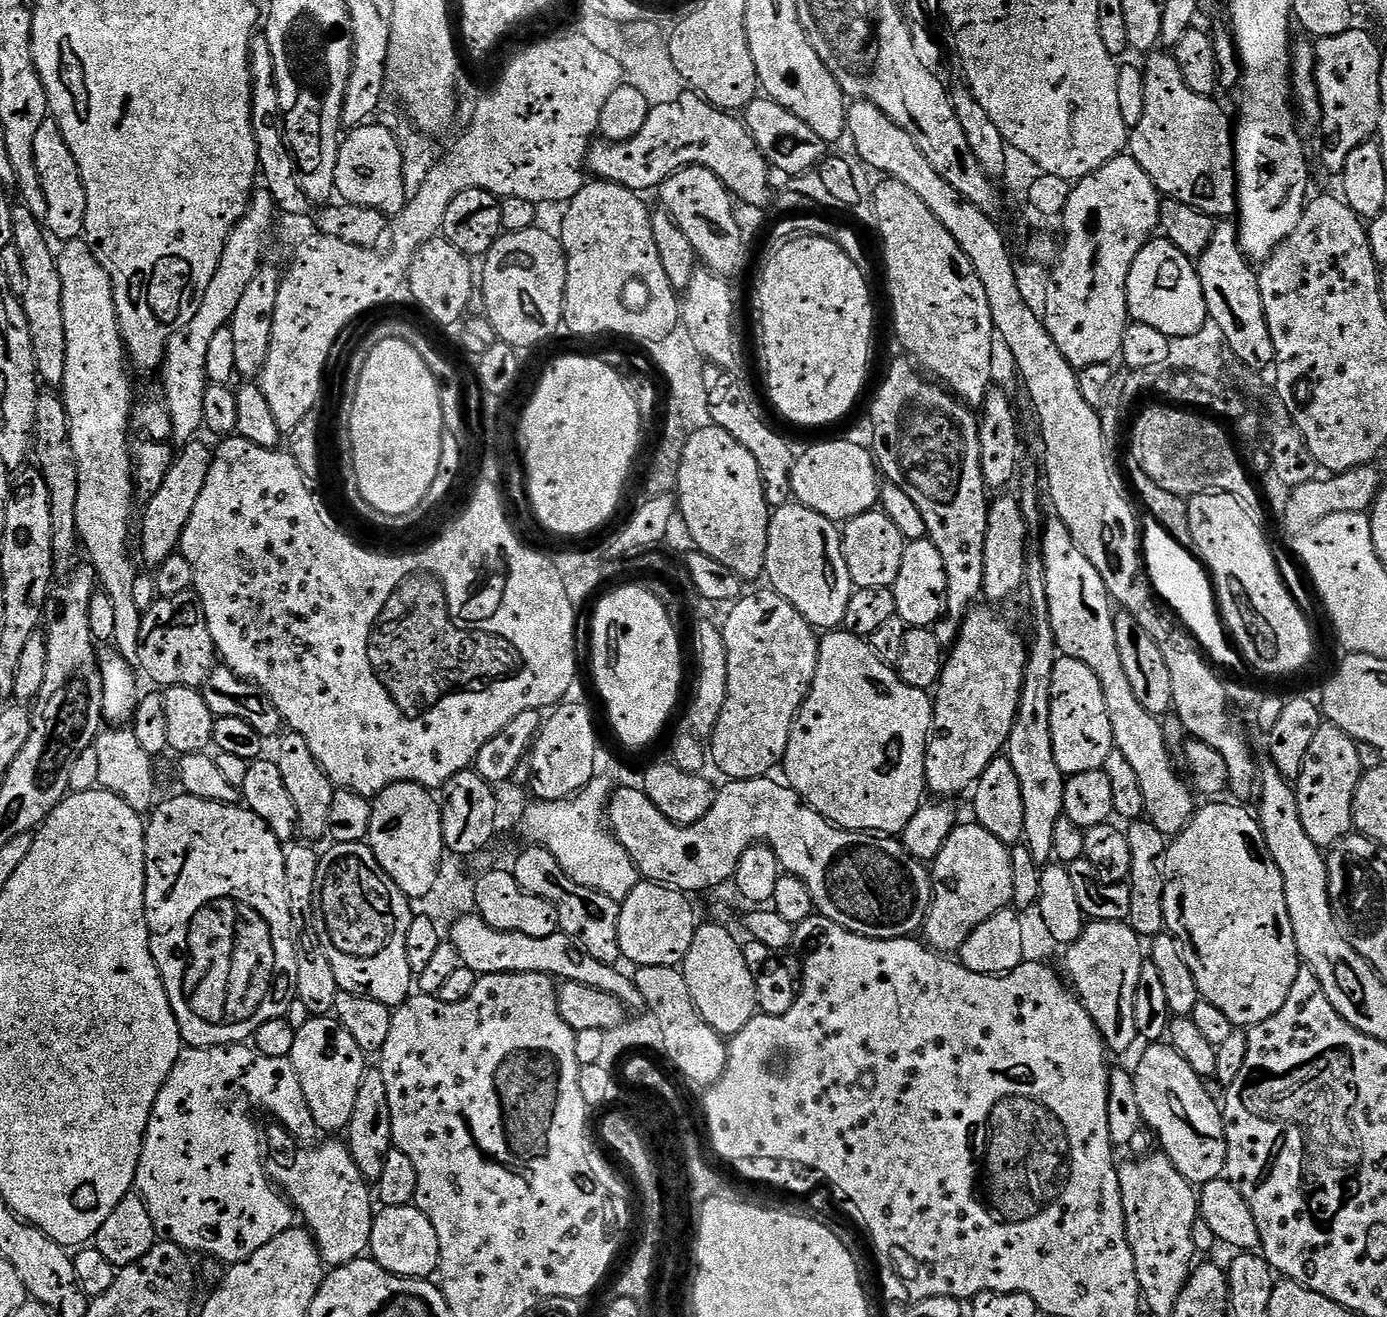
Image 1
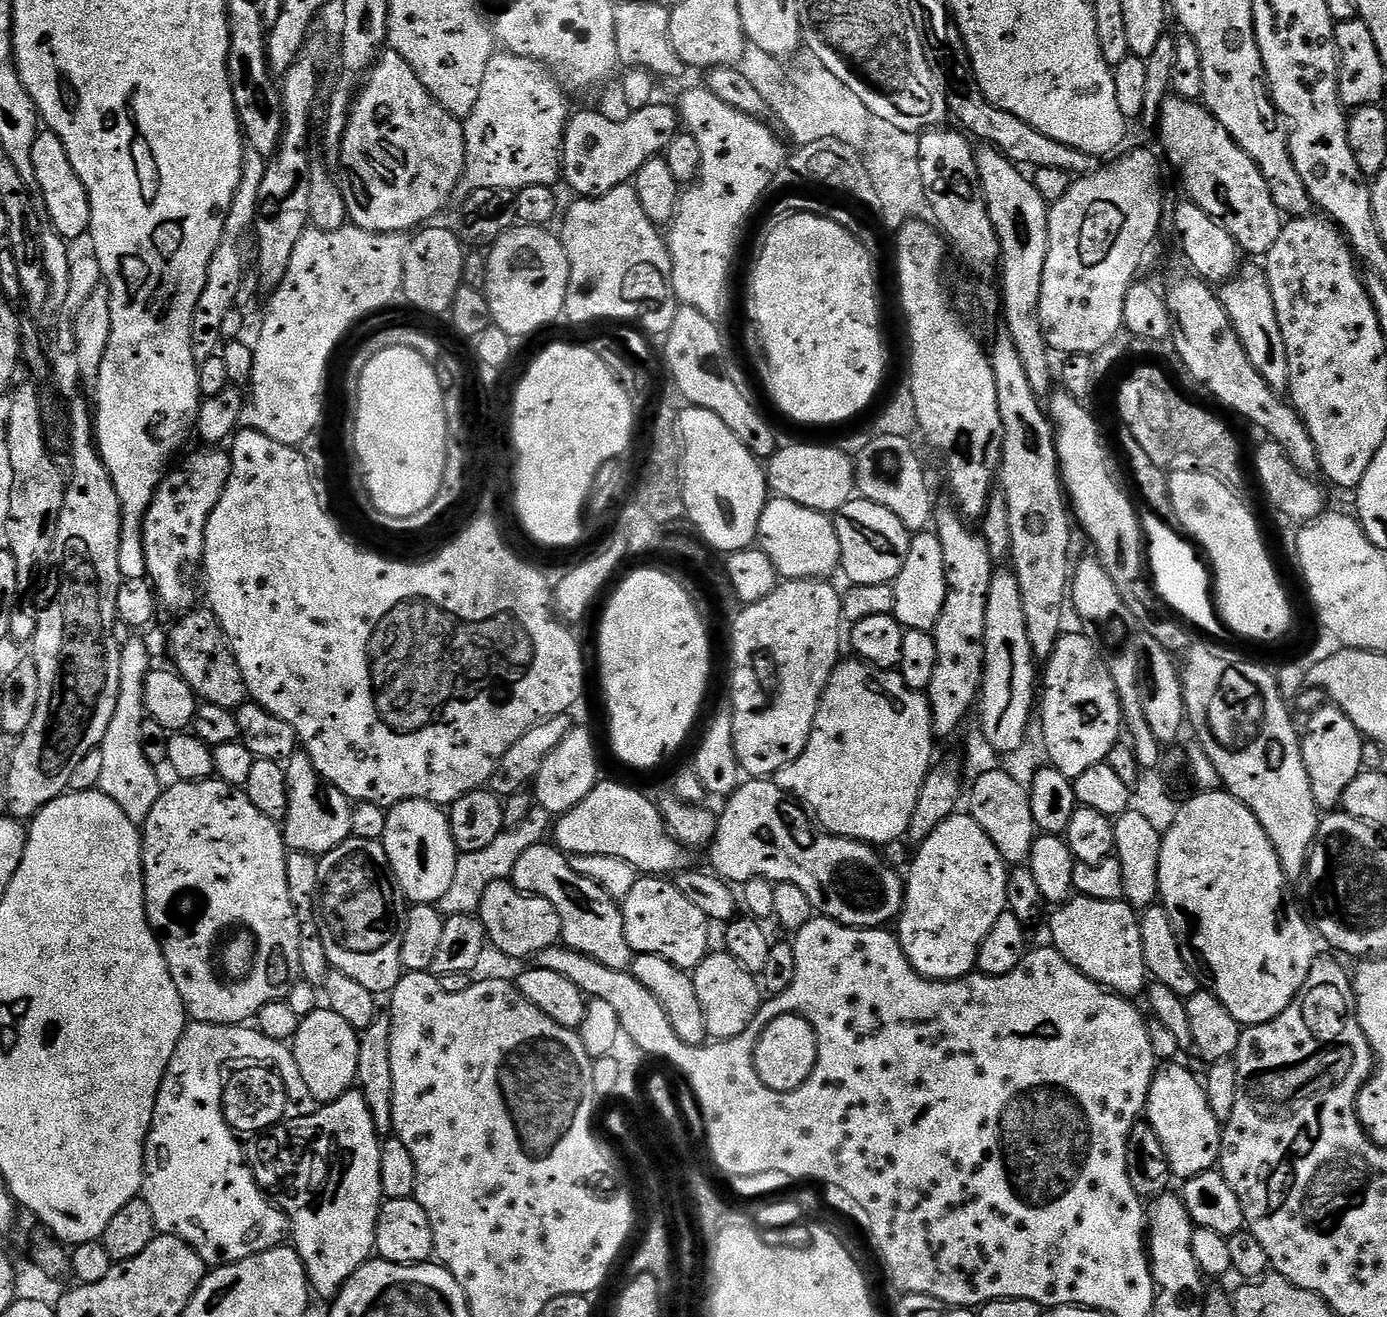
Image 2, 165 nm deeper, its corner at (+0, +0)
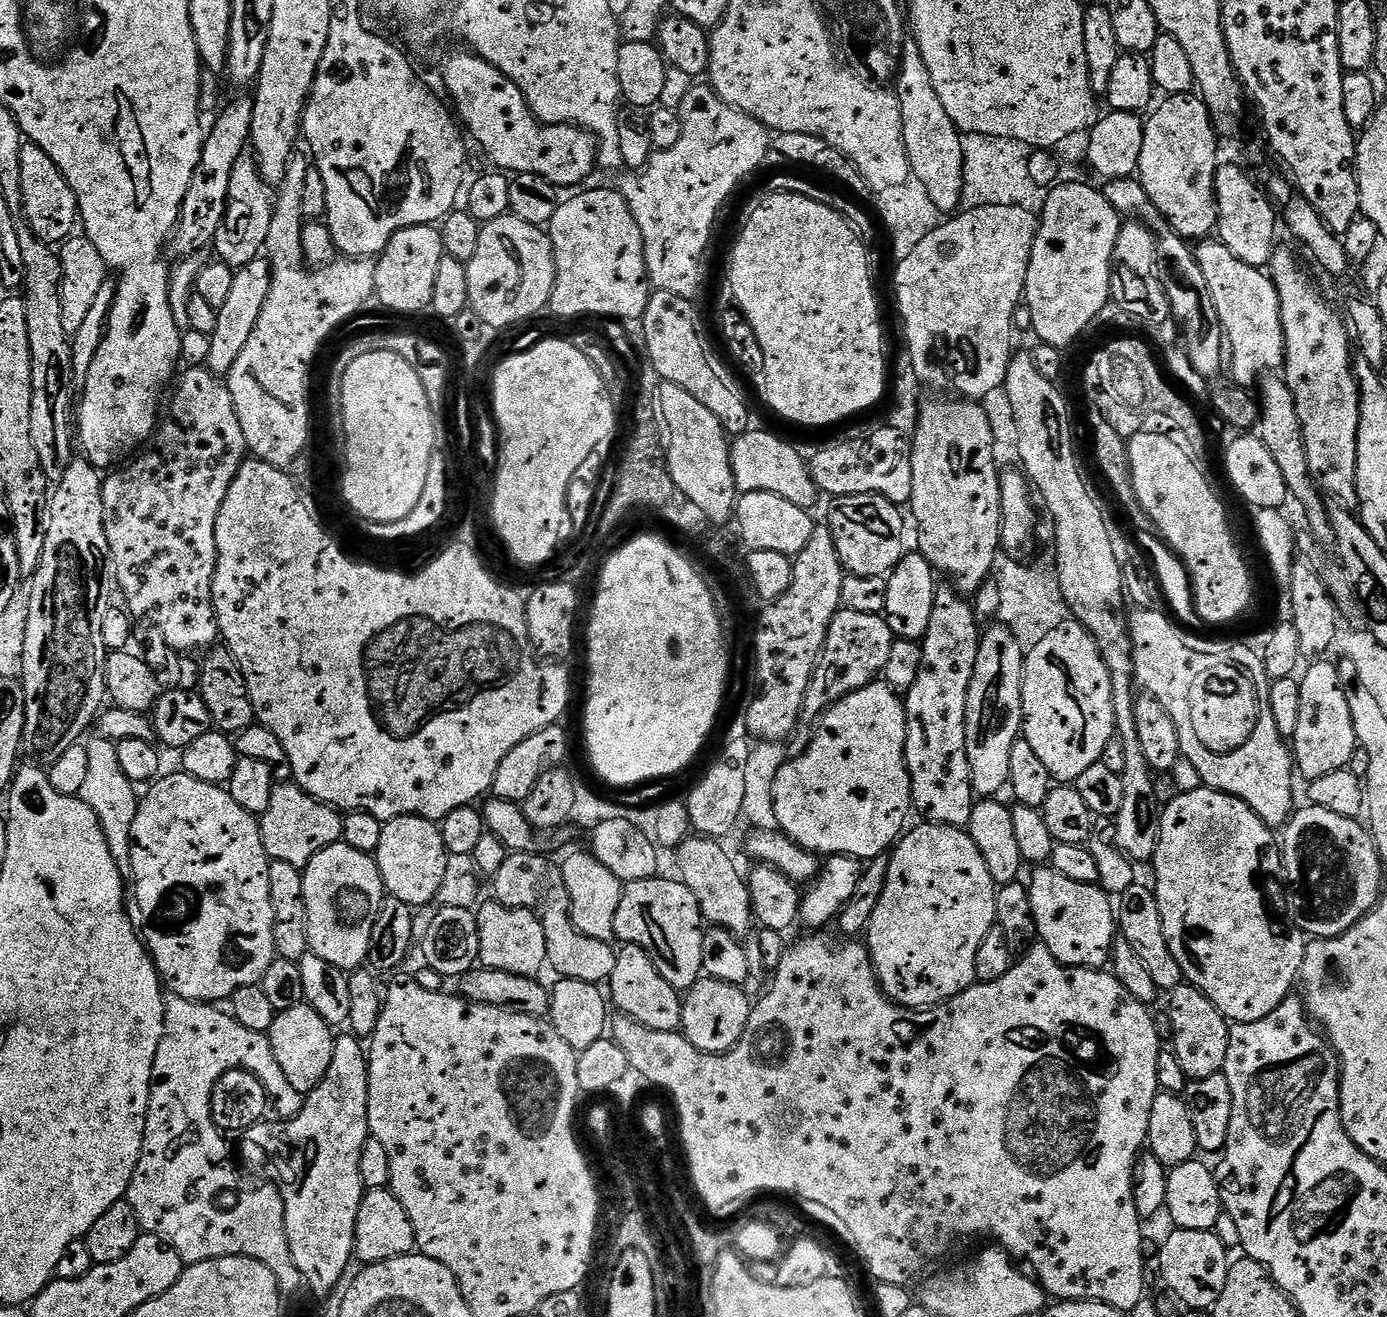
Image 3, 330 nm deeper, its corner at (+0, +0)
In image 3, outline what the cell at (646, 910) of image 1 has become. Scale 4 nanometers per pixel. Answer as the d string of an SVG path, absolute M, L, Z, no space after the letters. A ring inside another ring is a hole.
M679 879L634 881L624 884L622 902L618 902L618 914L614 914L614 930L616 940L624 944L642 946L646 954L658 966L658 974L670 982L678 990L687 990L696 985L701 979L702 966L702 938L704 928L700 907L690 894L688 887L680 883Z

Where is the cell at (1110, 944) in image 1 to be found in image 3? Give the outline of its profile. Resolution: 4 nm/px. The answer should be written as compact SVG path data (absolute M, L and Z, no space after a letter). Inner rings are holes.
M1040 866L1033 872L1036 873L1033 874L1032 881L1027 881L1026 887L1030 906L1034 910L1039 943L1046 945L1058 963L1065 964L1068 968L1103 969L1109 963L1112 945L1118 939L1118 916L1109 893L1095 883L1083 884L1068 878L1051 866Z

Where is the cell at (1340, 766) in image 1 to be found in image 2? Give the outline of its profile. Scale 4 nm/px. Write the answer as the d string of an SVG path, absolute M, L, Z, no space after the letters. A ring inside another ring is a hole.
M1328 702L1324 707L1307 717L1302 724L1300 753L1310 778L1310 790L1317 809L1332 810L1341 803L1346 786L1361 774L1362 748L1365 739L1360 731L1335 704Z

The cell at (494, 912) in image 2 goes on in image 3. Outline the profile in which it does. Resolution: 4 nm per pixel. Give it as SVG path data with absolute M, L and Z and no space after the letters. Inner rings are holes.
M495 898L489 899L489 904L481 903L475 909L478 922L478 942L480 943L479 963L485 968L506 970L519 976L539 977L540 971L545 971L548 955L546 954L546 934L542 934L542 922L530 910L502 906Z

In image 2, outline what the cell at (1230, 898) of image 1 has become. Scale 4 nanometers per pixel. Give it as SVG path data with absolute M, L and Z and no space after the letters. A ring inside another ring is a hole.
M1226 790L1201 791L1194 796L1196 797L1193 800L1186 802L1184 800L1179 805L1173 825L1163 833L1158 854L1158 886L1156 887L1158 904L1171 920L1173 932L1182 941L1180 956L1184 959L1185 966L1191 970L1192 975L1201 981L1212 980L1212 985L1210 985L1212 995L1218 998L1218 1002L1222 1002L1222 1006L1226 1006L1226 1010L1242 1026L1265 1024L1278 1018L1278 1014L1282 1014L1282 1010L1286 1010L1286 1006L1290 1006L1290 1002L1298 994L1302 982L1306 982L1306 974L1310 972L1310 966L1314 959L1314 953L1312 953L1314 932L1309 925L1307 928L1298 917L1291 916L1284 909L1284 883L1286 883L1284 868L1280 864L1280 859L1270 838L1262 830L1262 826L1253 812L1241 800L1234 799Z

